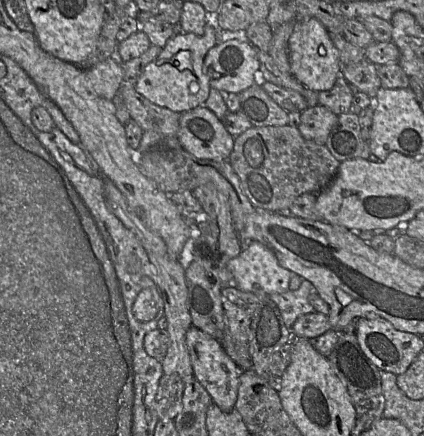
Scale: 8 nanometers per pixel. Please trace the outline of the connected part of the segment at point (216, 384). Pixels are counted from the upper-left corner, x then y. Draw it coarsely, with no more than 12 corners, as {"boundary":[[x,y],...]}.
{"boundary":[[192,326],[194,376],[213,404],[235,409],[240,369],[220,342]]}

